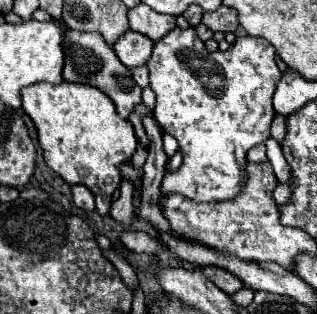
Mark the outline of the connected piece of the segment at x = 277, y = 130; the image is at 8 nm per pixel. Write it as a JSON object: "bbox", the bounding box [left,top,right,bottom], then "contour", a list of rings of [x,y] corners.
{"bbox":[272,114,286,142],"contour":[[[276,114],[274,120],[272,120],[272,138],[278,140],[278,142],[282,142],[284,134],[286,134],[286,118],[280,116],[280,114]]]}

